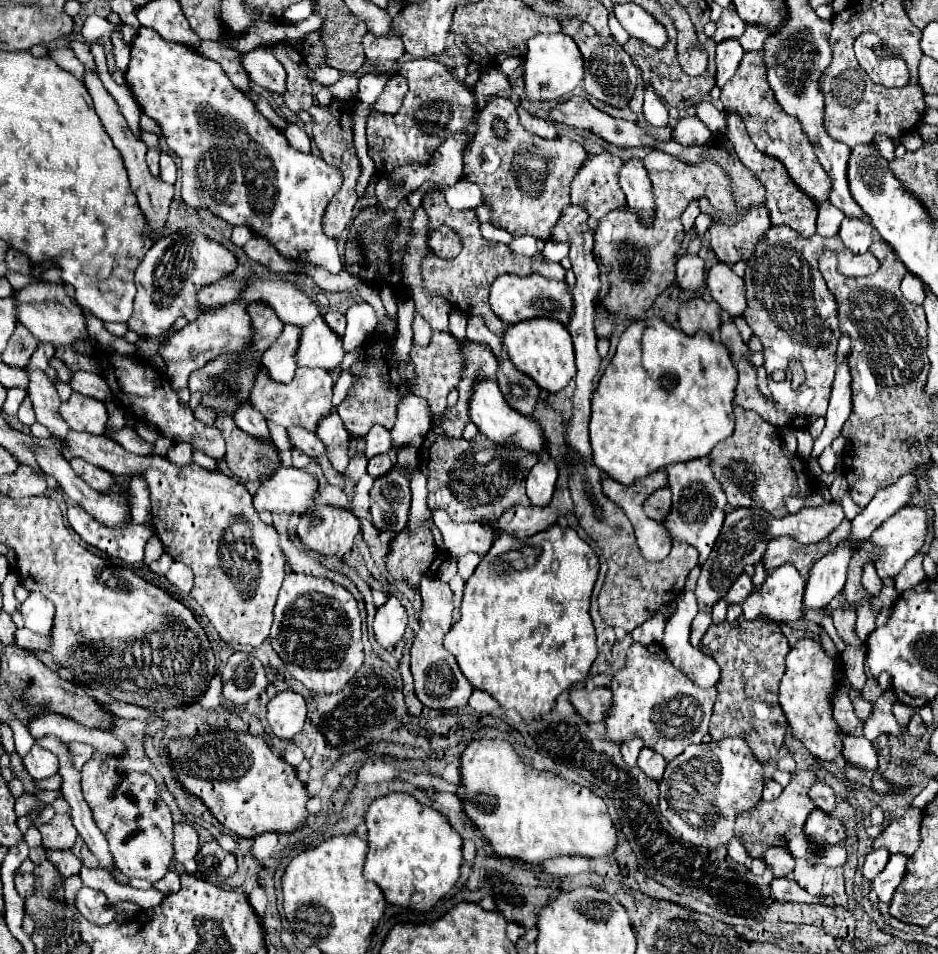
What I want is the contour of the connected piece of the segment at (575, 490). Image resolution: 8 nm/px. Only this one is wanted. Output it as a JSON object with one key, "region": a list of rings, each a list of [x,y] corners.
{"region":[[[577,463],[573,469],[575,471],[571,471],[569,487],[575,501],[575,517],[579,519],[579,525],[587,531],[587,535],[603,551],[603,557],[609,565],[607,579],[599,593],[601,617],[611,627],[623,627],[625,631],[631,631],[637,625],[645,623],[659,609],[661,603],[671,603],[681,595],[689,571],[697,565],[699,553],[695,549],[677,549],[683,547],[683,543],[673,541],[673,549],[663,561],[645,561],[635,543],[631,521],[619,505],[603,495],[601,471],[593,463]]]}

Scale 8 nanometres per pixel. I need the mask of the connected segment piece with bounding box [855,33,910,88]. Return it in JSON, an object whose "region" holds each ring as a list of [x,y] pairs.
{"region":[[[873,33],[861,35],[855,41],[855,55],[859,65],[867,71],[871,80],[885,87],[903,87],[909,82],[909,71],[901,59],[879,59],[873,53],[873,47],[879,45],[881,39]]]}

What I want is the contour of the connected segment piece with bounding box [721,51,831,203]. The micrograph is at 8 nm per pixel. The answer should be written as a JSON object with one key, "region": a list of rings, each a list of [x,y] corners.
{"region":[[[747,51],[735,71],[735,75],[725,83],[721,89],[721,103],[725,111],[735,111],[747,127],[747,133],[753,141],[753,145],[765,153],[773,155],[783,161],[793,181],[817,203],[823,203],[829,199],[831,191],[831,179],[827,179],[827,173],[823,167],[819,167],[811,141],[803,135],[803,129],[799,127],[799,121],[795,121],[793,115],[787,115],[779,103],[775,103],[775,93],[771,91],[767,83],[767,65],[763,63],[763,51]]]}

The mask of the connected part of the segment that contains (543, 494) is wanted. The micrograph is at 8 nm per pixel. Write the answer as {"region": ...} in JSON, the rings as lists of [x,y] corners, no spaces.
{"region":[[[541,459],[527,477],[527,497],[531,499],[533,505],[545,507],[555,491],[555,481],[557,481],[557,465],[555,461]]]}

